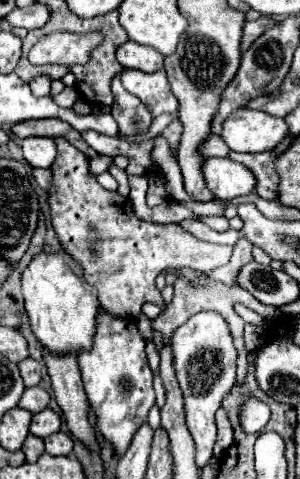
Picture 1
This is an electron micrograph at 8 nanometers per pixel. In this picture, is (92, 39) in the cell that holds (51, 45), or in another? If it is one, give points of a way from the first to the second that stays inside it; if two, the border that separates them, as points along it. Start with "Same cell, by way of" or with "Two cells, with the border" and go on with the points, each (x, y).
Same cell, by way of (68, 56)

